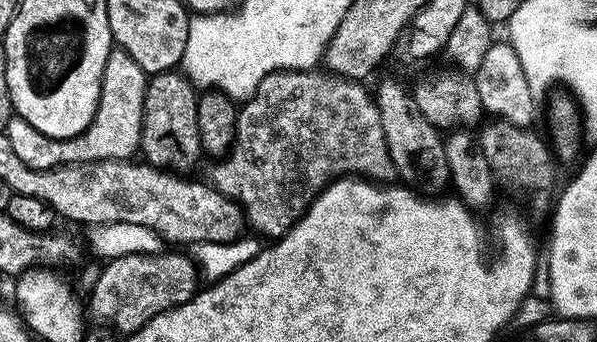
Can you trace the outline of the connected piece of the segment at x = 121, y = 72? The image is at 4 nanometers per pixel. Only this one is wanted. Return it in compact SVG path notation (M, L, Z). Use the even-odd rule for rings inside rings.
M119 47L114 48L103 79L97 118L86 132L89 141L81 145L81 153L85 153L85 157L97 157L97 153L129 153L129 145L133 145L133 141L141 141L137 138L137 125L143 127L145 100L151 80L150 74L141 77L142 73L143 67L139 67L139 63L131 59L131 55L127 55Z

